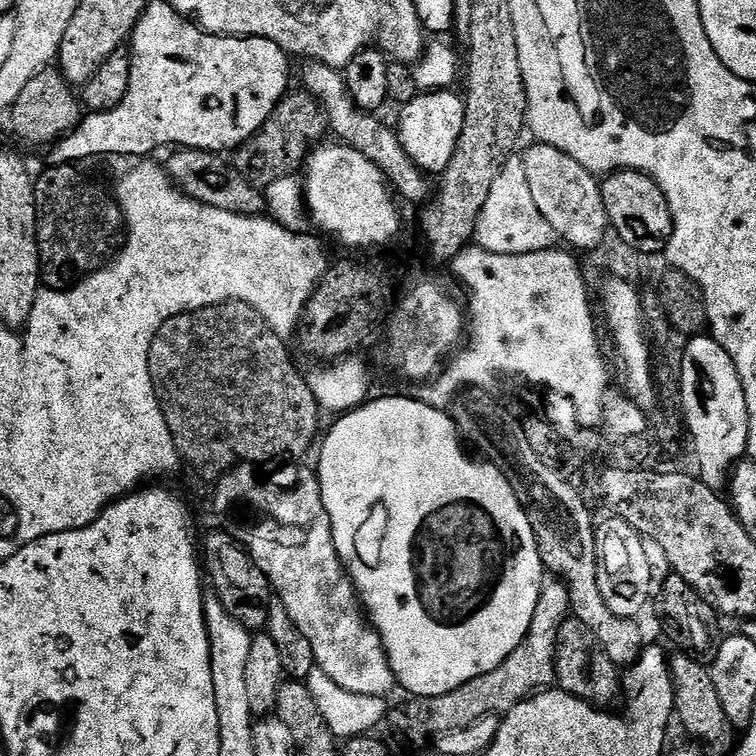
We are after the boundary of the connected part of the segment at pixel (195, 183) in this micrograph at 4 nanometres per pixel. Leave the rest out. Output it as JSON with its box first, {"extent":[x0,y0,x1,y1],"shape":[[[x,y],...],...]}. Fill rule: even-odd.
{"extent":[166,148,265,216],"shape":[[[180,148],[166,163],[168,177],[173,185],[184,195],[199,204],[205,204],[218,210],[226,210],[243,216],[259,216],[265,211],[265,193],[256,188],[250,181],[240,176],[235,170],[224,172],[223,155],[214,152],[203,152],[197,148]]]}

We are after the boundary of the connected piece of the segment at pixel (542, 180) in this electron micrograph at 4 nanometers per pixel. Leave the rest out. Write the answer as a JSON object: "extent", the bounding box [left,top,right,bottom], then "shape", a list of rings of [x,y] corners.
{"extent":[522,143,609,249],"shape":[[[535,143],[522,154],[530,192],[542,217],[550,222],[559,239],[573,249],[599,249],[609,231],[608,215],[600,194],[601,181],[587,172],[570,154],[549,144]]]}

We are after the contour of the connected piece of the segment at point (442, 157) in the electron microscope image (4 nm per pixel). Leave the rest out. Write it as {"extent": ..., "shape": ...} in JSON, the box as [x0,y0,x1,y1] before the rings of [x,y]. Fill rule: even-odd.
{"extent":[394,90,464,174],"shape":[[[452,90],[425,91],[417,94],[399,109],[400,121],[394,124],[396,135],[402,142],[402,150],[425,174],[439,174],[450,166],[454,146],[458,146],[458,134],[462,134],[464,121],[464,96],[455,96]]]}

